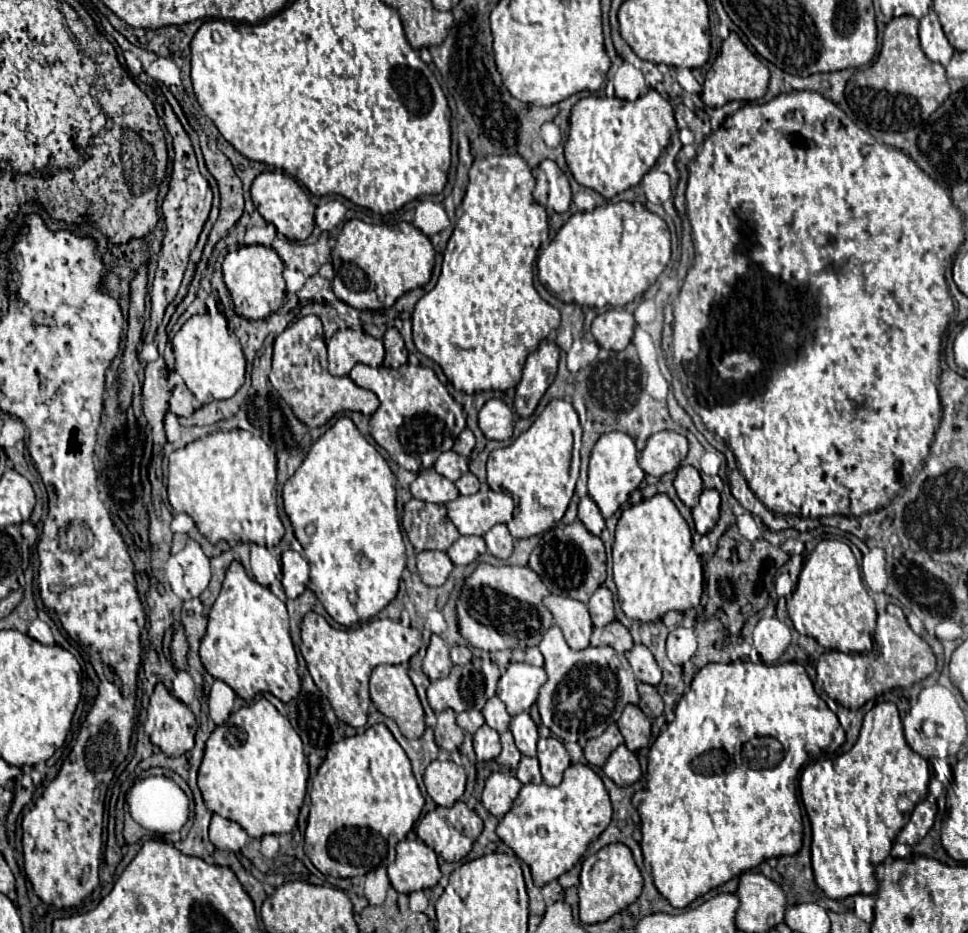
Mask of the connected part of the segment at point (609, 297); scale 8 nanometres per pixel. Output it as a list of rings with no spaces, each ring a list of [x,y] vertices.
[[[620,201],[596,207],[590,213],[574,213],[562,229],[556,233],[546,251],[538,257],[538,279],[564,303],[588,305],[588,307],[624,307],[640,297],[664,271],[670,261],[670,231],[668,225],[646,207]]]

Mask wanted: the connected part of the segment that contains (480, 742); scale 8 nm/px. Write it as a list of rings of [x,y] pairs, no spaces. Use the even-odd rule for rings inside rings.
[[[482,725],[476,733],[474,733],[474,751],[478,761],[492,761],[500,755],[500,739],[498,733],[494,729],[490,729],[488,725]]]

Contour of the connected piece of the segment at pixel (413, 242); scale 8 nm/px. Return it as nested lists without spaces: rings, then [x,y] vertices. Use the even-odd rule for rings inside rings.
[[[360,219],[344,223],[336,239],[336,247],[332,249],[332,265],[336,271],[332,289],[340,301],[352,305],[354,309],[378,311],[392,307],[398,297],[430,281],[434,247],[412,223],[369,224]]]

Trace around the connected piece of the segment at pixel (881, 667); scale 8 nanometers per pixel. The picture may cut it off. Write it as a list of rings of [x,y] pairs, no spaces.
[[[888,603],[884,609],[878,611],[878,625],[874,631],[874,647],[870,653],[840,653],[840,651],[826,651],[818,657],[816,671],[820,687],[846,709],[860,709],[866,701],[884,695],[896,687],[910,687],[920,683],[936,669],[936,657],[930,645],[916,635],[904,611]]]

